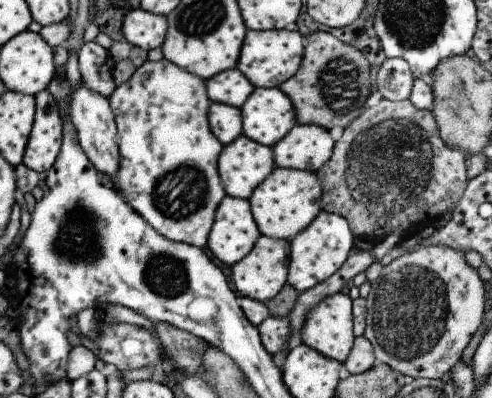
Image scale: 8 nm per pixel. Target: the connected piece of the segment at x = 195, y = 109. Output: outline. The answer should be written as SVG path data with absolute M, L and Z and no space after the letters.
M167 59L145 61L125 83L107 98L117 131L119 169L110 178L112 187L156 233L171 242L197 248L206 246L215 211L226 196L217 172L221 143L211 134L207 121L210 101L205 81L171 64Z

